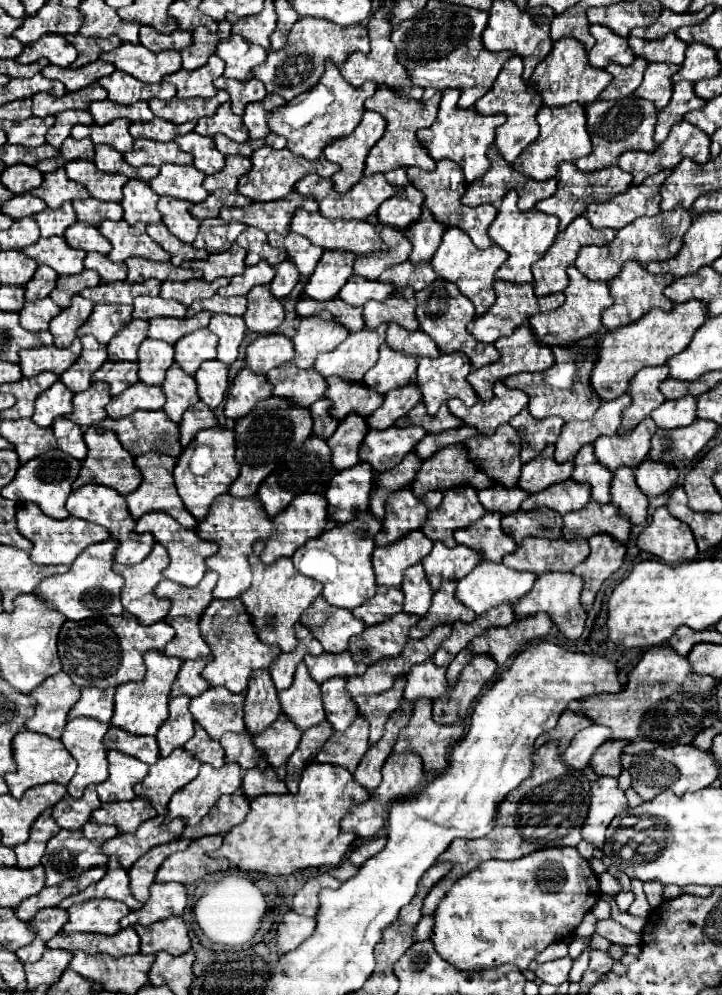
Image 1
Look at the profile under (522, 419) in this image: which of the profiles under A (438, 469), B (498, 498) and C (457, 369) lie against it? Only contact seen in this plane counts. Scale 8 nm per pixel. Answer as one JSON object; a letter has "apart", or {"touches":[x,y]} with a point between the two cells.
{"A":"apart","B":"apart","C":"apart"}

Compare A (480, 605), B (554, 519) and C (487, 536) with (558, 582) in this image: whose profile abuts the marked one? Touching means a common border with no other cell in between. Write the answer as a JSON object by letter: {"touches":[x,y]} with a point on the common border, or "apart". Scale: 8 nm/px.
{"A":{"touches":[527,592]},"B":"apart","C":"apart"}

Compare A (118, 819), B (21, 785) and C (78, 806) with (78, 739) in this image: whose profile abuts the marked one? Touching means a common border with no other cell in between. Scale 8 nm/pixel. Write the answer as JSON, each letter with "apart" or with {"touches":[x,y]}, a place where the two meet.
{"A":"apart","B":{"touches":[73,758]},"C":{"touches":[82,794]}}

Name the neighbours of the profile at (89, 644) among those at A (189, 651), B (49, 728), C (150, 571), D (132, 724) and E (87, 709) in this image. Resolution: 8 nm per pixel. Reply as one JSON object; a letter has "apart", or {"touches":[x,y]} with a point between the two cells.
{"A":{"touches":[172,636]},"B":{"touches":[71,679]},"C":{"touches":[139,622]},"D":{"touches":[144,667]},"E":{"touches":[98,688]}}

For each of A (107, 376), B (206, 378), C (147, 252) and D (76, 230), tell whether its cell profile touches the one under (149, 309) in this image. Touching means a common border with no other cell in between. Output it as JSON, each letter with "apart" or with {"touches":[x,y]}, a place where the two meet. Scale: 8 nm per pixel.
{"A":"apart","B":"apart","C":"apart","D":"apart"}

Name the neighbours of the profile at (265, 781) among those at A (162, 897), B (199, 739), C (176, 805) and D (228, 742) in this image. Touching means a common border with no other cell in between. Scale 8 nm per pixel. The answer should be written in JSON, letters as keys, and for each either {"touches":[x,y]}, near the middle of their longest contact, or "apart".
{"A":"apart","B":"apart","C":{"touches":[241,781]},"D":{"touches":[255,768]}}

